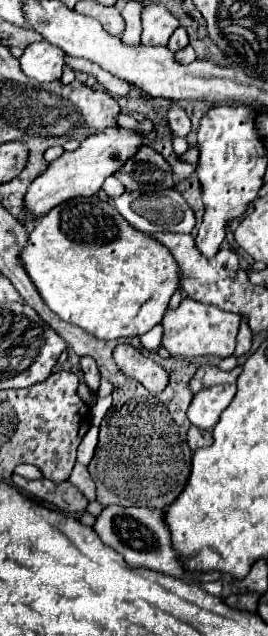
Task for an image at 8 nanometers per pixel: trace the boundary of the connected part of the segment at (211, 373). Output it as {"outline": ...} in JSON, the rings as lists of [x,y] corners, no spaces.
{"outline":[[[202,365],[202,367],[198,367],[196,375],[190,381],[190,391],[198,393],[200,389],[206,389],[206,387],[224,385],[224,383],[236,383],[236,379],[238,379],[240,373],[242,373],[242,365],[238,365],[236,369],[232,369],[228,373],[222,371],[222,369],[218,369],[218,367]]]}

